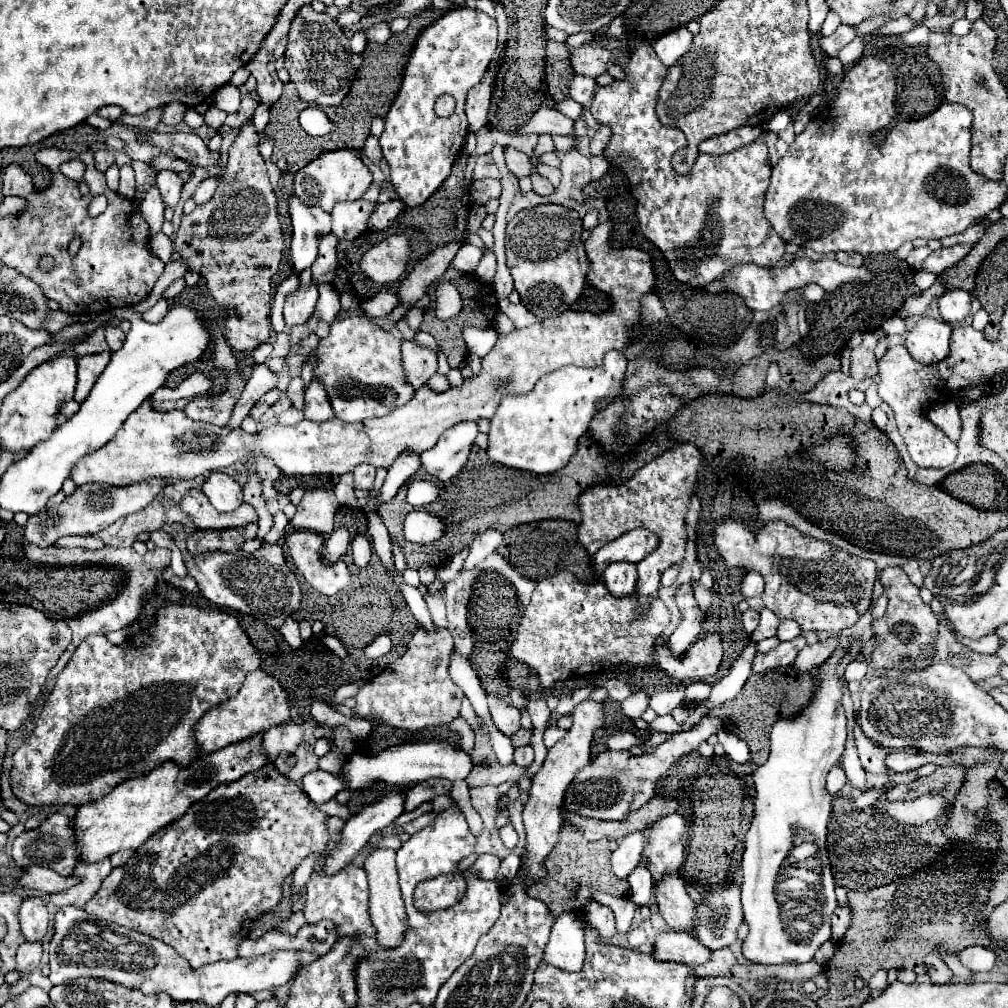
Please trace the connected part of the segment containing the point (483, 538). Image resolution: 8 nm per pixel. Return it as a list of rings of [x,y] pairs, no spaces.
[[[487,530],[487,532],[483,532],[481,536],[477,536],[477,538],[471,542],[471,550],[469,550],[469,556],[467,556],[465,562],[463,562],[461,572],[473,570],[481,560],[485,560],[491,552],[495,552],[495,548],[501,544],[501,540],[503,540],[503,536],[501,536],[501,532],[497,532],[497,530]]]

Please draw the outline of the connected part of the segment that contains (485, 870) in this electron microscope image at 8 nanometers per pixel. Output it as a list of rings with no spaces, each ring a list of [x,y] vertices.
[[[481,854],[475,862],[477,872],[485,880],[495,880],[501,860],[493,854]]]

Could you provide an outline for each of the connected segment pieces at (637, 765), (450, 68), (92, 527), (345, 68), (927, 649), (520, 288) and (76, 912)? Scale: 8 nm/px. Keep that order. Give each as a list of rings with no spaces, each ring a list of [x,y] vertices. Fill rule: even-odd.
[[[705,716],[697,726],[693,726],[687,732],[673,734],[671,740],[663,742],[655,748],[655,752],[645,756],[631,756],[629,752],[603,752],[599,754],[577,778],[573,780],[573,786],[569,786],[565,794],[565,808],[569,812],[575,812],[585,818],[595,820],[621,820],[627,818],[629,812],[639,810],[655,796],[655,784],[657,778],[681,756],[689,754],[693,748],[699,746],[701,740],[707,740],[711,734],[717,734],[723,728],[721,720],[717,716]]]
[[[455,8],[441,16],[437,22],[423,28],[407,56],[407,64],[401,76],[401,88],[397,92],[395,102],[391,104],[385,116],[385,130],[381,134],[381,148],[383,156],[391,166],[391,182],[399,198],[407,206],[423,204],[451,174],[455,158],[465,148],[465,138],[469,134],[469,122],[465,116],[465,96],[469,88],[473,88],[489,68],[493,54],[497,50],[497,22],[491,16],[483,16],[473,8]],[[443,94],[451,94],[457,102],[457,110],[449,118],[439,118],[433,110],[435,100]]]
[[[139,482],[137,486],[125,486],[125,488],[113,488],[105,484],[83,484],[77,486],[77,490],[67,496],[57,508],[53,510],[41,510],[41,514],[35,514],[25,524],[25,538],[41,548],[51,546],[61,536],[77,536],[77,534],[95,534],[97,530],[107,528],[119,518],[125,518],[127,514],[133,514],[141,508],[145,508],[151,500],[157,498],[157,494],[163,490],[161,482]]]
[[[303,6],[289,28],[289,44],[285,50],[285,68],[297,86],[299,98],[315,106],[337,106],[349,92],[351,82],[361,66],[359,56],[351,56],[349,40],[333,18]]]
[[[889,566],[881,572],[881,584],[887,588],[887,596],[889,596],[889,606],[887,612],[881,620],[873,622],[873,632],[875,632],[875,648],[871,652],[869,658],[869,666],[875,670],[891,670],[891,668],[899,668],[899,670],[923,670],[931,664],[931,658],[935,654],[935,642],[937,642],[937,616],[933,614],[931,606],[925,604],[919,598],[919,588],[915,584],[911,584],[911,580],[907,578],[907,574],[899,568],[899,566]],[[901,624],[913,626],[911,634],[909,634],[909,642],[901,638],[901,634],[895,632],[897,626]]]
[[[539,204],[535,208],[521,210],[507,224],[507,266],[515,280],[515,290],[519,292],[521,302],[535,316],[557,316],[579,298],[591,268],[581,234],[583,226],[579,214],[559,204]]]
[[[63,906],[55,914],[55,932],[49,942],[49,966],[49,980],[53,984],[67,984],[77,978],[101,978],[135,988],[143,994],[163,992],[169,994],[173,1002],[203,1002],[207,1006],[219,1006],[231,992],[249,994],[287,984],[301,968],[299,956],[293,950],[253,958],[219,960],[201,968],[191,968],[189,962],[169,944],[137,930],[91,918],[75,906]]]

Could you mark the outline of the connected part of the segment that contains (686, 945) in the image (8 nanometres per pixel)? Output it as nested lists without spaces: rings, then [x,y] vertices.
[[[661,932],[655,940],[653,958],[679,962],[693,968],[709,962],[709,948],[705,948],[693,934]]]

